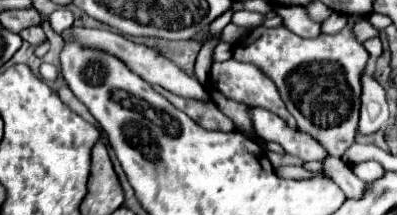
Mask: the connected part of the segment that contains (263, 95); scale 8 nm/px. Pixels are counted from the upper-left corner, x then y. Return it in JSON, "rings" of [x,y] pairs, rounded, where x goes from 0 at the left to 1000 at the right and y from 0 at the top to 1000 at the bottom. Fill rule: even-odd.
{"rings":[[[597,279],[537,288],[526,372],[531,372],[537,409],[552,419],[567,456],[592,465],[592,474],[607,474],[607,484],[617,484],[617,493],[668,502],[668,512],[698,530],[708,558],[718,558],[718,577],[723,577],[728,595],[743,595],[743,549],[728,530],[728,512],[718,502],[713,465],[703,456],[703,428],[698,428],[698,409],[693,409],[693,391],[688,391],[657,326],[647,326],[647,307],[637,307],[637,298],[612,298],[612,288],[597,288]],[[617,465],[632,465],[632,474],[617,474]],[[642,465],[652,465],[652,474],[642,474]]]}

